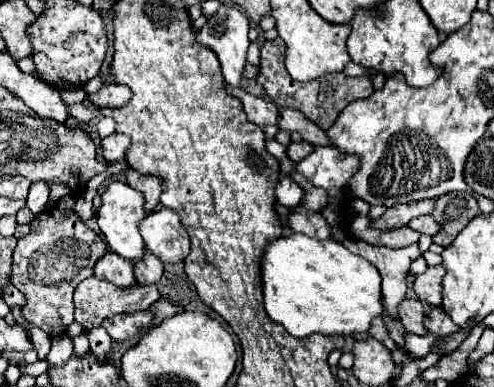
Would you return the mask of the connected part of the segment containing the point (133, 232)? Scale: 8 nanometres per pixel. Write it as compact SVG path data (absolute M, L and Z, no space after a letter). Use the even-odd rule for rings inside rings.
M113 181L107 187L107 191L103 193L103 205L97 211L97 215L99 215L97 223L105 235L109 249L113 253L121 255L123 259L139 261L139 257L143 257L143 253L145 253L143 237L139 237L139 221L143 221L143 217L147 217L147 211L143 209L143 193L131 189L127 183Z

